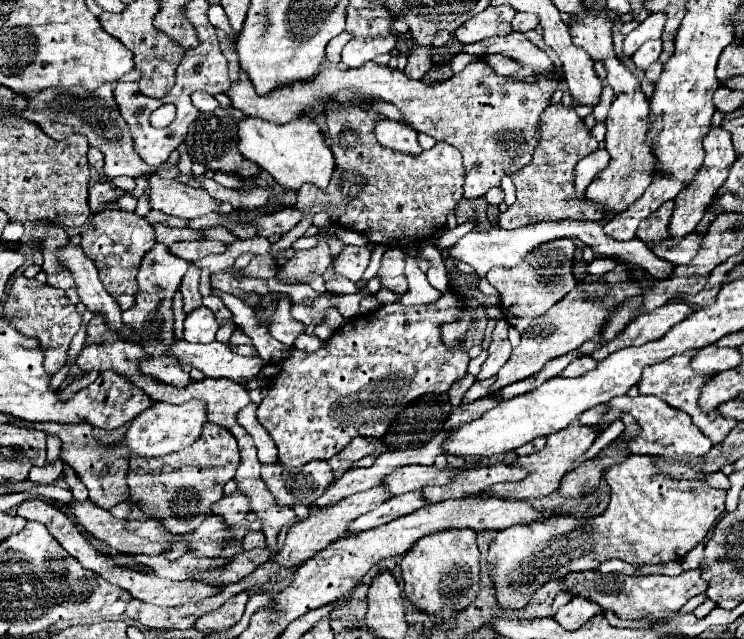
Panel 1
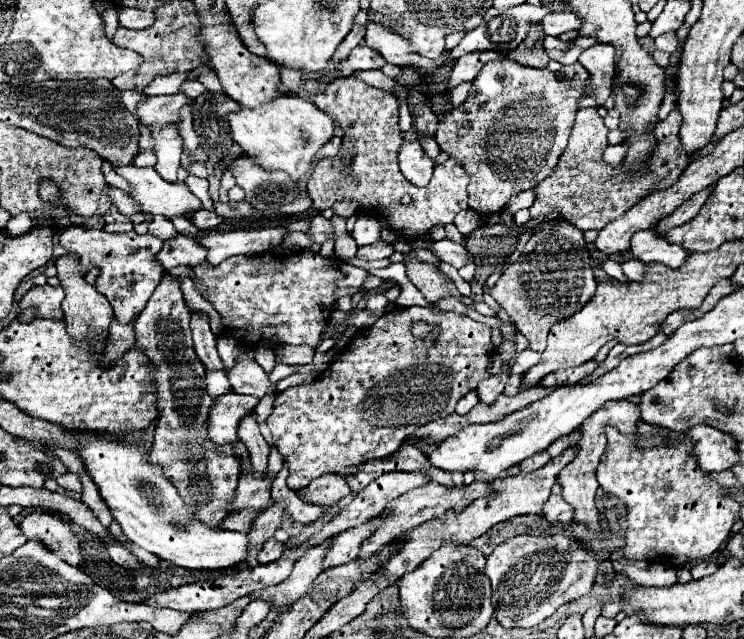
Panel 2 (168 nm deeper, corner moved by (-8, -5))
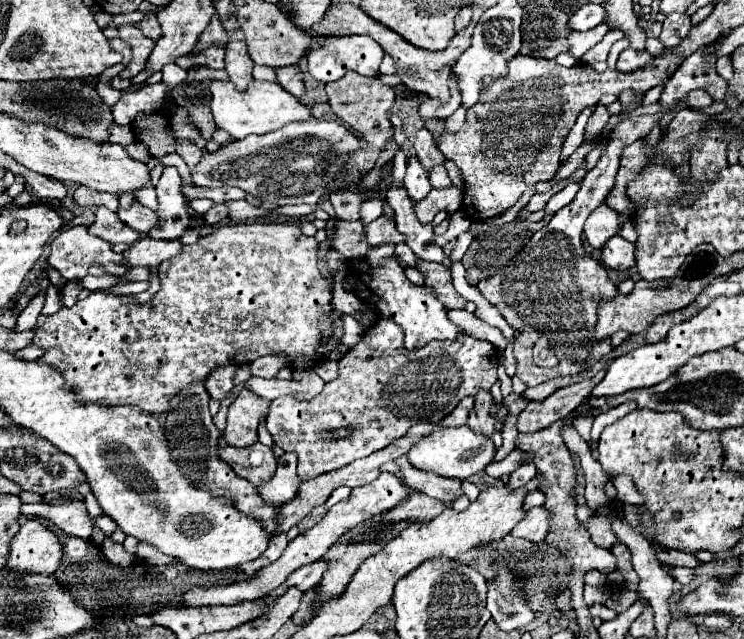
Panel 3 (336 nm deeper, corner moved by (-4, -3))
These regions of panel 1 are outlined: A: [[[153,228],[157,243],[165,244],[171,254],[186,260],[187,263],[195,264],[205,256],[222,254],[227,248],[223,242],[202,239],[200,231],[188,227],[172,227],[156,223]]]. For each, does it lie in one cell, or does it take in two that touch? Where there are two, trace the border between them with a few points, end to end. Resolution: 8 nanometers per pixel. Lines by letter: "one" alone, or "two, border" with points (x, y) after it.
A: two, border (201, 239), (182, 240), (167, 246)

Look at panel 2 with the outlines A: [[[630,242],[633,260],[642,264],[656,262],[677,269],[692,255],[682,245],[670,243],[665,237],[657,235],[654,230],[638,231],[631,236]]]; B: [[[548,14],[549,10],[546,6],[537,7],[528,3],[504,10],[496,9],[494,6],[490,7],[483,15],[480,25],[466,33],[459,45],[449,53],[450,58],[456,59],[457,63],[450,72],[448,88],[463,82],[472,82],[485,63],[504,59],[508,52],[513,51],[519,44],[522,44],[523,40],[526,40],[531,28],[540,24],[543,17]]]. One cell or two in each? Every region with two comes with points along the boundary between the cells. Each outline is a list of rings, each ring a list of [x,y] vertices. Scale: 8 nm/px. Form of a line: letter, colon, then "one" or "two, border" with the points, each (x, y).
A: one
B: two, border (507, 52), (490, 49), (478, 50), (467, 52), (456, 59)

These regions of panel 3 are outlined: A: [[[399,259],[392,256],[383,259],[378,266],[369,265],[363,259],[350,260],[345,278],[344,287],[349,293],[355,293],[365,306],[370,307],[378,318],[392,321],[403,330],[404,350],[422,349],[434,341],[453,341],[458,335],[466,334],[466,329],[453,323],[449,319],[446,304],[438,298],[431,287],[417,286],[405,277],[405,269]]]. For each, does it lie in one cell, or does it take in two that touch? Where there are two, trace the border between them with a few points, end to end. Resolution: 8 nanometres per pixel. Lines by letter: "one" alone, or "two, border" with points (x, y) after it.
A: one

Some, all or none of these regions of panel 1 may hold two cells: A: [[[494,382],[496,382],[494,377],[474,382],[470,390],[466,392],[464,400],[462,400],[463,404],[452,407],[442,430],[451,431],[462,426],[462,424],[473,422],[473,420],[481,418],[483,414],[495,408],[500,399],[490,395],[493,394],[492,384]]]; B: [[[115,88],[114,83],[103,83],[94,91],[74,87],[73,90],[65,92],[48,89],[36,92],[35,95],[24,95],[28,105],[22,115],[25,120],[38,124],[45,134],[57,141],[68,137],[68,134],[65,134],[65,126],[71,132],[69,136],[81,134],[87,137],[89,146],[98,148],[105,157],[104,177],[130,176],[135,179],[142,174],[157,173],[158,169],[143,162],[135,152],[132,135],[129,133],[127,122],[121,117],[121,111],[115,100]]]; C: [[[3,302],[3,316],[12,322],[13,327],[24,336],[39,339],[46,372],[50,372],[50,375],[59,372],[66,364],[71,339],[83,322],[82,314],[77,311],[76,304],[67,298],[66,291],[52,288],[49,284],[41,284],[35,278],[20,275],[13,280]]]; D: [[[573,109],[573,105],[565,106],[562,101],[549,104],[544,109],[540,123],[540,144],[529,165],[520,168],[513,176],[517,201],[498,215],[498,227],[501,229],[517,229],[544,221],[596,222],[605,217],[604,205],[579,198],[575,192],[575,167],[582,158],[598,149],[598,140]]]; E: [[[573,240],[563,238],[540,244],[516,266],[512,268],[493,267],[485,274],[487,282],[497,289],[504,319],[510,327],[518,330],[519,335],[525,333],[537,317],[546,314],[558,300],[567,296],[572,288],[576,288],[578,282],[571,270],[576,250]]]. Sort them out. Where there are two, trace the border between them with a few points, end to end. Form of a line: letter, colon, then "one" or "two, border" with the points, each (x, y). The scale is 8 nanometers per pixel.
A: two, border (489, 395), (476, 398), (463, 404)
B: one
C: one
D: one
E: one

